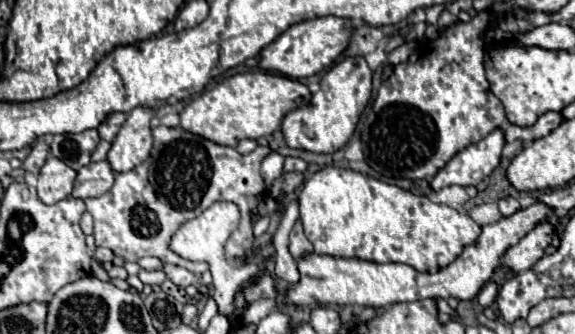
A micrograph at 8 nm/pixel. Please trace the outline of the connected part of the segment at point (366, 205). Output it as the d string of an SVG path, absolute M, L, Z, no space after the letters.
M326 166L312 174L302 184L298 206L304 234L314 244L316 254L330 254L336 258L360 258L380 264L402 262L410 264L418 272L436 272L442 266L448 266L456 256L462 254L464 246L472 244L480 234L480 226L466 212L458 212L446 204L436 204L426 196L416 196L408 190L380 182L350 168Z

